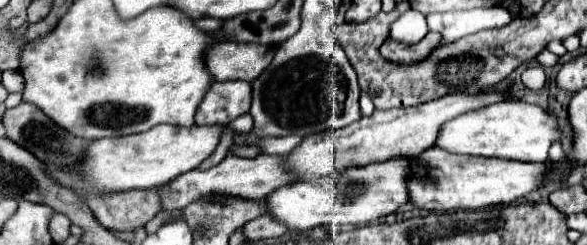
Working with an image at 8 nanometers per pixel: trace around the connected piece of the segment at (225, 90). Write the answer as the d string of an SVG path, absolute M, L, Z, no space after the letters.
M243 80L235 82L213 82L203 96L197 112L197 126L229 124L237 116L249 112L251 106L251 84Z

